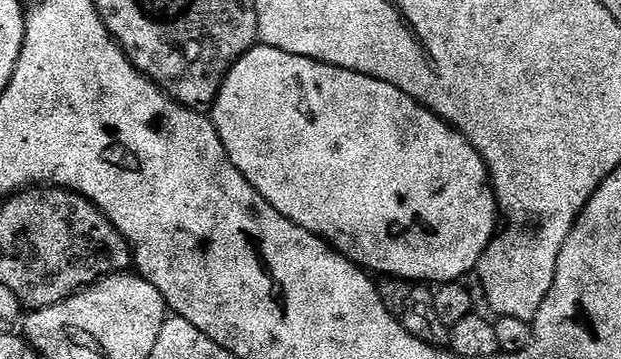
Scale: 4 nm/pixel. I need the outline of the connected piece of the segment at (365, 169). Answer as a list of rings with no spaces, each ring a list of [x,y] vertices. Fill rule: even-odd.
[[[259,43],[235,63],[222,81],[212,106],[212,120],[218,129],[220,143],[224,143],[224,151],[228,151],[228,159],[232,159],[236,171],[240,171],[240,175],[244,175],[244,179],[248,179],[248,183],[252,183],[252,187],[256,187],[256,191],[264,195],[264,199],[268,199],[268,203],[272,203],[272,207],[284,215],[284,219],[292,219],[292,223],[304,227],[304,231],[312,231],[312,235],[322,238],[359,269],[371,274],[399,277],[411,283],[462,281],[477,270],[478,260],[496,236],[500,225],[498,200],[480,151],[476,151],[470,140],[444,118],[436,116],[431,109],[425,109],[420,102],[412,99],[412,95],[400,91],[400,87],[392,87],[392,83],[300,55],[288,55],[288,51]]]

